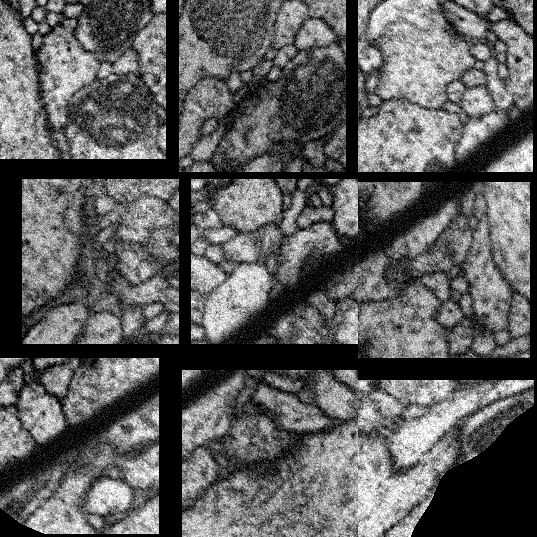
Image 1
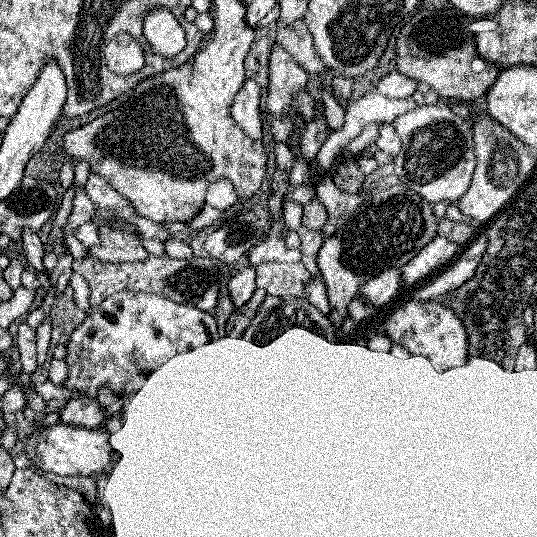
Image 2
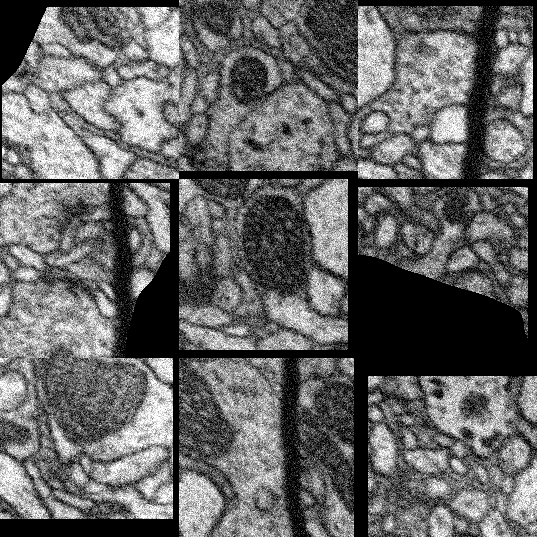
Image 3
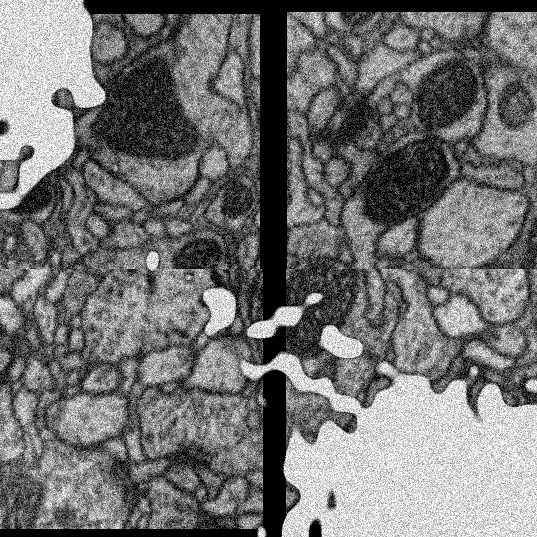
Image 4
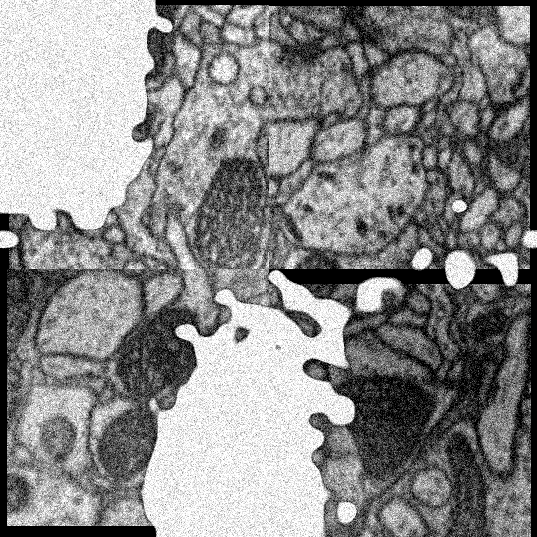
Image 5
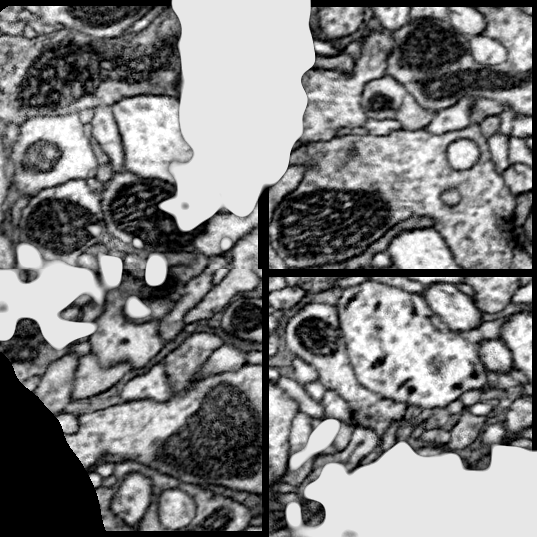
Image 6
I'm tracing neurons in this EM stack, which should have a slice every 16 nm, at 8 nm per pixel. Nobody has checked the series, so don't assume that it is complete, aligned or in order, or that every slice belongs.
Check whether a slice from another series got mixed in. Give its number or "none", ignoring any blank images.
1

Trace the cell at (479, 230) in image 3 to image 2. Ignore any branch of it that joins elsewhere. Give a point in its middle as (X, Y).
(33, 247)

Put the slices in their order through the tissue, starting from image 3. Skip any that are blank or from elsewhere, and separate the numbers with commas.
3, 6, 5, 4, 2

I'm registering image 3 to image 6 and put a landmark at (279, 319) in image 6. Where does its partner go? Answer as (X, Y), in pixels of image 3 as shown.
(244, 38)

